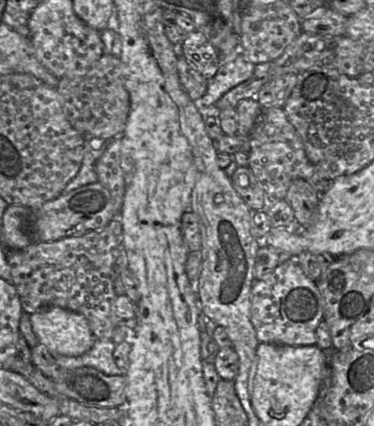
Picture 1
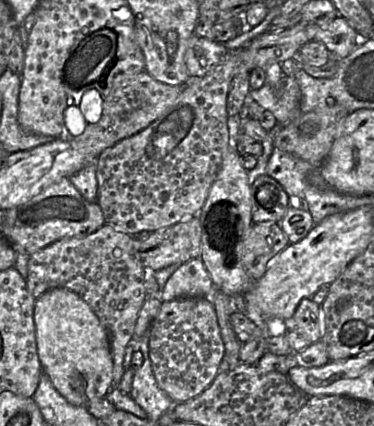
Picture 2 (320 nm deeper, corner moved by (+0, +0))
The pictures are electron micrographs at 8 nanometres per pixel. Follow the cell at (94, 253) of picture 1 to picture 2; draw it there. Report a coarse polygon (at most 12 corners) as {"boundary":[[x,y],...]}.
{"boundary":[[105,224],[30,254],[35,300],[79,295],[105,328],[113,386],[147,297],[132,235]]}

